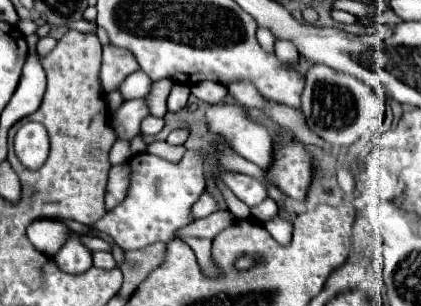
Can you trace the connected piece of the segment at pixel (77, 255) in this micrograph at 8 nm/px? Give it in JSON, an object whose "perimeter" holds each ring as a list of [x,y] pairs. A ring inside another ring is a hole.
{"perimeter":[[[73,233],[65,245],[61,247],[61,251],[53,257],[55,263],[59,263],[59,269],[65,271],[65,273],[71,273],[71,275],[77,275],[81,271],[87,271],[89,267],[93,267],[93,257],[91,257],[91,251],[87,251],[77,235]]]}

